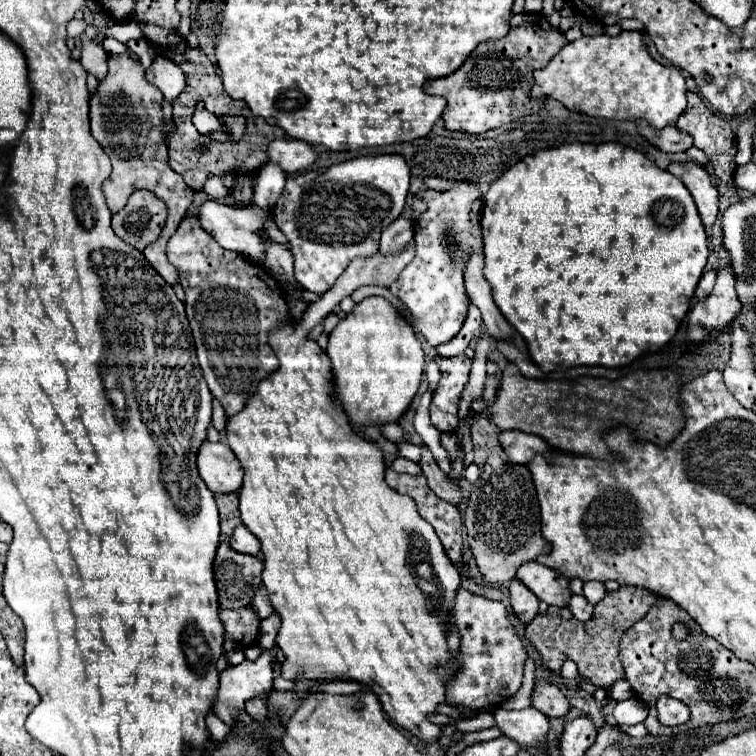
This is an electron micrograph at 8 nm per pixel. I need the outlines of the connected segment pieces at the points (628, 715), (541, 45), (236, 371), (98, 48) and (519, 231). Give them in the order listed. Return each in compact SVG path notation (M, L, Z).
M638 697L620 701L614 707L614 717L616 717L618 725L638 725L638 723L644 723L644 719L648 717L648 705L644 701L640 701Z
M524 13L514 15L510 21L510 31L502 39L488 39L480 43L464 65L448 77L430 79L424 83L428 95L438 95L446 99L444 127L448 131L462 131L478 135L490 129L498 129L504 123L512 123L524 115L532 113L530 89L534 83L534 69L546 67L548 61L566 45L564 33L556 31L546 15Z
M196 215L184 217L178 225L176 233L168 241L168 261L180 271L180 285L186 293L186 315L192 327L198 363L202 367L204 379L214 399L218 399L224 407L226 419L234 417L244 409L248 399L256 393L258 383L264 381L270 373L278 369L278 359L268 343L268 333L282 327L282 323L290 321L286 297L276 279L262 265L250 263L246 257L222 249L210 233L200 227Z
M82 35L82 57L80 57L80 63L98 81L102 77L106 77L106 57L108 57L108 53L104 51L104 47L100 43L94 43L92 39Z
M570 143L524 157L490 185L488 193L484 195L480 225L484 241L484 277L492 285L494 301L508 319L508 323L526 339L532 361L544 373L550 373L558 367L568 369L578 365L600 365L608 369L618 369L632 365L648 351L660 351L672 341L680 327L680 321L690 311L694 289L704 273L708 259L708 239L704 233L704 225L696 211L694 199L690 197L690 191L684 187L684 183L668 171L658 169L654 161L644 157L640 151L634 151L620 143Z

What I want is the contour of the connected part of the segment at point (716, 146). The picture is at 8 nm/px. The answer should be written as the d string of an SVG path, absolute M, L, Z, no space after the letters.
M688 93L688 107L684 109L684 113L678 117L676 121L676 129L682 131L682 133L688 133L692 135L694 139L694 147L702 149L712 167L714 167L714 173L718 179L726 181L726 183L732 183L734 179L734 171L736 171L736 153L738 153L738 147L736 147L736 135L732 133L732 127L728 121L724 121L722 117L718 117L712 109L708 109L708 105L696 95L696 93Z

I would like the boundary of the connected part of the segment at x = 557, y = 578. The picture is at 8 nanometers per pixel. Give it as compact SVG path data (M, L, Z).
M538 561L524 563L516 571L516 579L524 583L540 601L554 607L566 607L572 597L568 589L568 579L558 573L552 573L552 569Z

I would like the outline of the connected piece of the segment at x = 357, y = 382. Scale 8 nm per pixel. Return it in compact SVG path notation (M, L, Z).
M384 297L360 301L330 333L328 349L334 373L334 393L354 425L382 425L398 421L414 399L422 371L424 351L404 315Z

